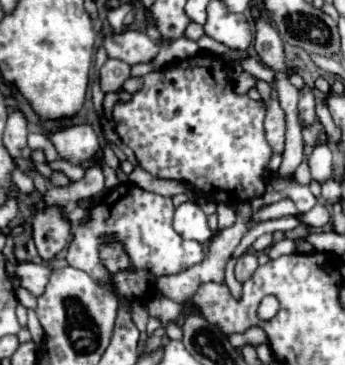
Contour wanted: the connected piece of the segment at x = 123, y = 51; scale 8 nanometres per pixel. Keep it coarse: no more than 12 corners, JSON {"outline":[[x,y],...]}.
{"outline":[[142,31],[104,33],[108,57],[146,63],[158,45]]}

